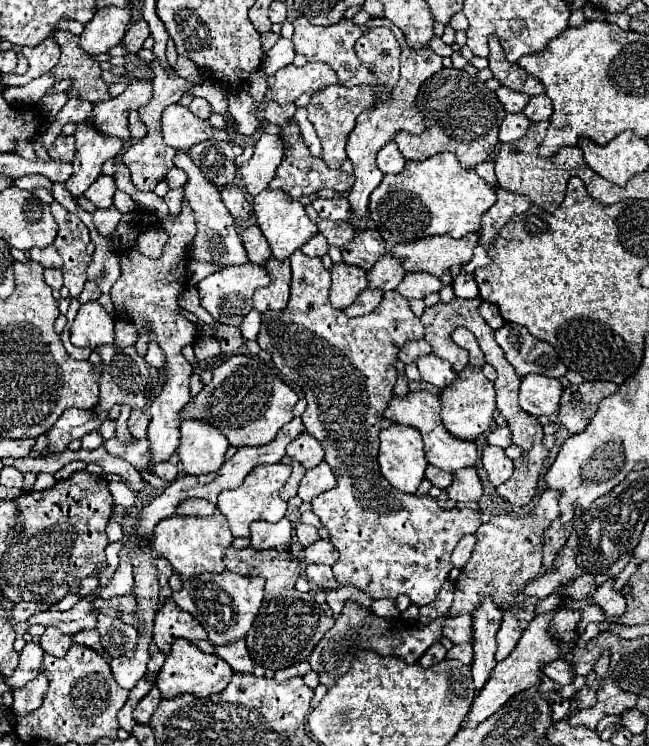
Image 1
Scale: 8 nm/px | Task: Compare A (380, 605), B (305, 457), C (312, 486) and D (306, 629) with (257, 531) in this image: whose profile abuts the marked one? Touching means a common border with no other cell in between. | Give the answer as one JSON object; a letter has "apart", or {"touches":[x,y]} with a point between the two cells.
{"A":"apart","B":"apart","C":"apart","D":{"touches":[261,549]}}

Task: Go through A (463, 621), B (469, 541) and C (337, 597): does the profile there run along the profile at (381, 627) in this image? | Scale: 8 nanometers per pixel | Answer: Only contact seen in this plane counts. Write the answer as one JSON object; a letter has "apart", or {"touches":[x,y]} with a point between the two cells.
{"A":{"touches":[443,627]},"B":"apart","C":{"touches":[353,601]}}

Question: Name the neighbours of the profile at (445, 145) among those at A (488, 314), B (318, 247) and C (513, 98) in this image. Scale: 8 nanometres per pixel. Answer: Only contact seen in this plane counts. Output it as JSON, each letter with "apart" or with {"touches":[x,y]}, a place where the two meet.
{"A":"apart","B":"apart","C":{"touches":[500,102]}}

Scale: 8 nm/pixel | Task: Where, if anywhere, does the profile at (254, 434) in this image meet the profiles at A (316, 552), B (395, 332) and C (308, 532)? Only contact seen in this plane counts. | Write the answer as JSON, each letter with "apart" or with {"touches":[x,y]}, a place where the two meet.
{"A":"apart","B":{"touches":[292,388]},"C":"apart"}

